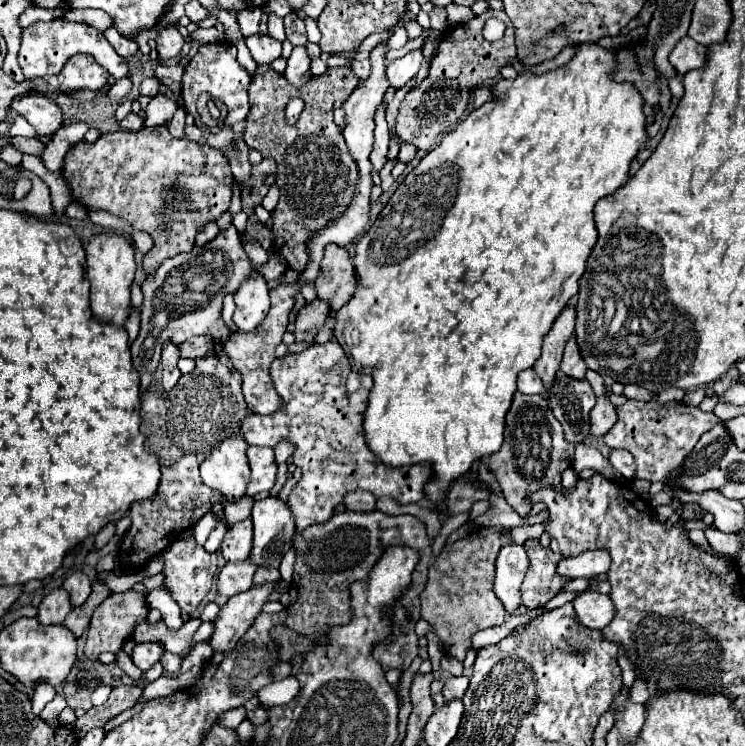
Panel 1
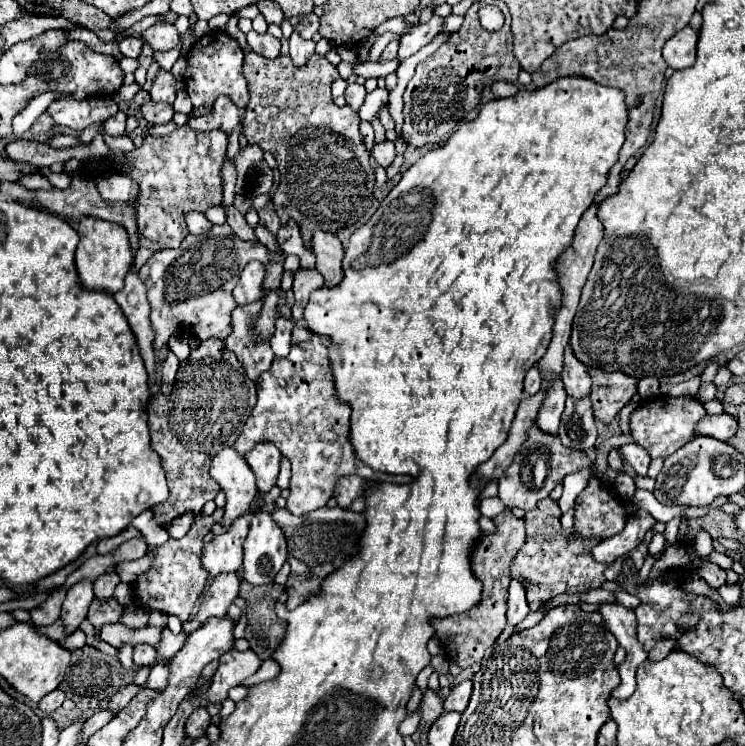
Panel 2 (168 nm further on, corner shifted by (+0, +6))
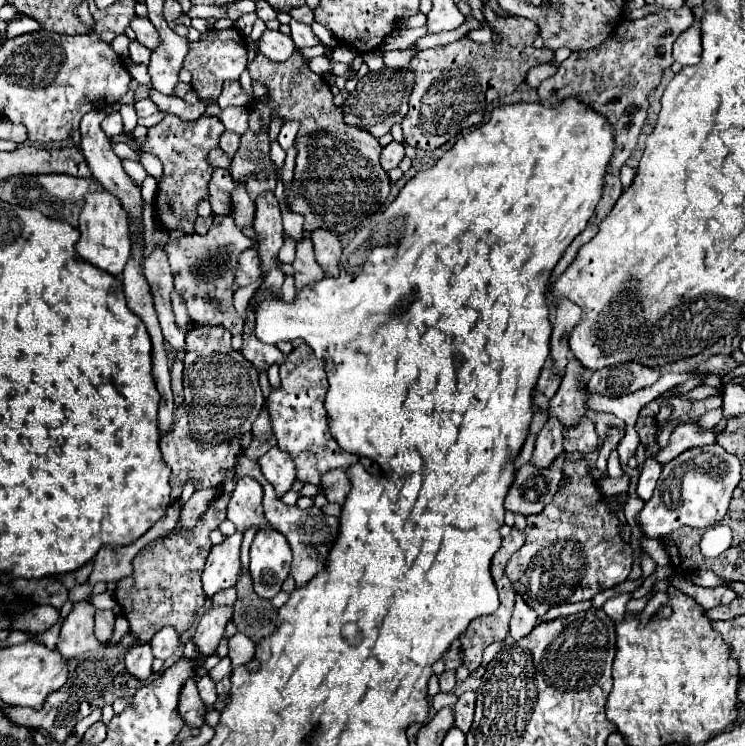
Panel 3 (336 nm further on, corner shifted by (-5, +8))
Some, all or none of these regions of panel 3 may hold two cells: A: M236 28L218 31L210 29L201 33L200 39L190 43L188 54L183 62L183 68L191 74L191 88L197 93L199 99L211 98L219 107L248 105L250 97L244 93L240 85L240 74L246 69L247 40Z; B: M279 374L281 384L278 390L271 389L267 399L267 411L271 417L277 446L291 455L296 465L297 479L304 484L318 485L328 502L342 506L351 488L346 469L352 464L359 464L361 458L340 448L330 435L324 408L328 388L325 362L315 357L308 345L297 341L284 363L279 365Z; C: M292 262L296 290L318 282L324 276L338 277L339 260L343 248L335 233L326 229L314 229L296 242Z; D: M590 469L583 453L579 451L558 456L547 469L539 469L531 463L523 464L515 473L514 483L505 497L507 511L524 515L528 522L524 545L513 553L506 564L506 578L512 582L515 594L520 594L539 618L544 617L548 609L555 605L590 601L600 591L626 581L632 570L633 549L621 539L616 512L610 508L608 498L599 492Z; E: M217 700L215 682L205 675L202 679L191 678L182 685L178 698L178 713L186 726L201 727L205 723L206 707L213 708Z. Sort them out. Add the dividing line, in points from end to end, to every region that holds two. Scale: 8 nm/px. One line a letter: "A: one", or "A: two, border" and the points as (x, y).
A: two, border (237, 80), (227, 80), (222, 85), (217, 100)
B: two, border (345, 469), (343, 467), (331, 468), (321, 477), (320, 486)
C: two, border (309, 234), (314, 258), (325, 275)
D: two, border (565, 454), (557, 491), (539, 512), (526, 517)
E: two, border (196, 678), (199, 697), (206, 706)

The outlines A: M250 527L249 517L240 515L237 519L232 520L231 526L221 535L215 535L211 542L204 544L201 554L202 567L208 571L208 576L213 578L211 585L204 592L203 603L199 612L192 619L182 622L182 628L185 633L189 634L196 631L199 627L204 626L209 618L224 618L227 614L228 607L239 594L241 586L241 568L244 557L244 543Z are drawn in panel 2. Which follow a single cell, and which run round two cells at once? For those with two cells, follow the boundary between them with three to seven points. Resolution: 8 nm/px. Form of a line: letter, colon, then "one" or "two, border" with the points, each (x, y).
A: two, border (240, 573), (237, 571), (219, 573), (213, 578)

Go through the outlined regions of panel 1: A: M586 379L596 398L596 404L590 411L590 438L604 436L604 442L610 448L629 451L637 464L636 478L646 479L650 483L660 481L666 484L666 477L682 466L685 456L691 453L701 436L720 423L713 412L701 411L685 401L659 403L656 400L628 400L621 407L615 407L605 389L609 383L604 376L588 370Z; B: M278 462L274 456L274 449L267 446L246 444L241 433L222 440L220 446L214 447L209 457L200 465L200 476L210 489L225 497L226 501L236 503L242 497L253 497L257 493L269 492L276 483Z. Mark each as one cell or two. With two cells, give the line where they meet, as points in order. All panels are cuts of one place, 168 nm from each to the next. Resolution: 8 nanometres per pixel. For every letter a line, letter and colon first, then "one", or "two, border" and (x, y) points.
A: two, border (616, 407), (617, 418), (612, 427), (603, 435)
B: two, border (249, 445), (245, 451), (249, 466), (246, 495)

